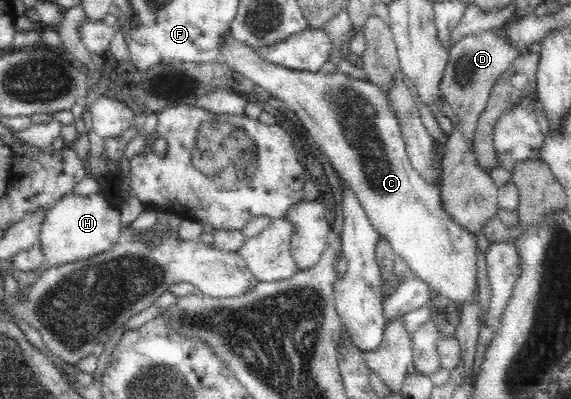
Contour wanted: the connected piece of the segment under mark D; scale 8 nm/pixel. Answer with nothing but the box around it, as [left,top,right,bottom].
[439,28,521,234]

